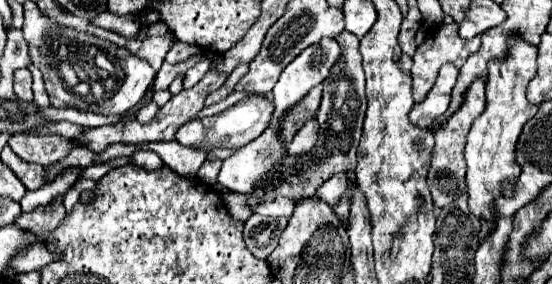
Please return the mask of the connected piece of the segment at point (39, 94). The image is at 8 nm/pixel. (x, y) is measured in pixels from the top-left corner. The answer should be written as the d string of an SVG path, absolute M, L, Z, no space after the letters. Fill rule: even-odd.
M28 66L28 70L32 72L32 78L34 78L34 102L40 106L40 108L46 108L50 106L50 98L46 96L46 88L44 88L44 78L42 78L42 72L36 68L36 66Z

